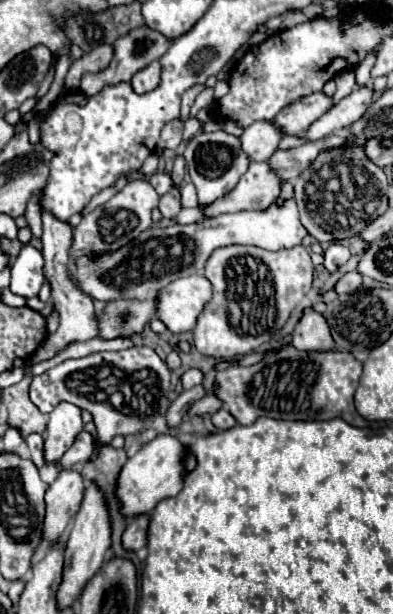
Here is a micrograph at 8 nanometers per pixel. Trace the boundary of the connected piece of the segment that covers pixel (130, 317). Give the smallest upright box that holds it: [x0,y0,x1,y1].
[99,300,155,338]

